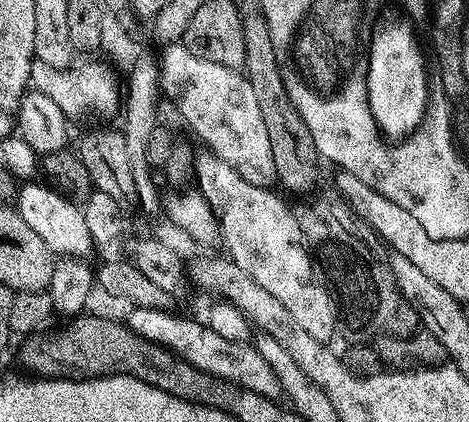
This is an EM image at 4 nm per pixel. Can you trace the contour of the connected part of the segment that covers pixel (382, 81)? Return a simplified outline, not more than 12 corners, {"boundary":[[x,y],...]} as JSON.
{"boundary":[[410,24],[371,32],[368,108],[389,140],[423,119],[430,71]]}

